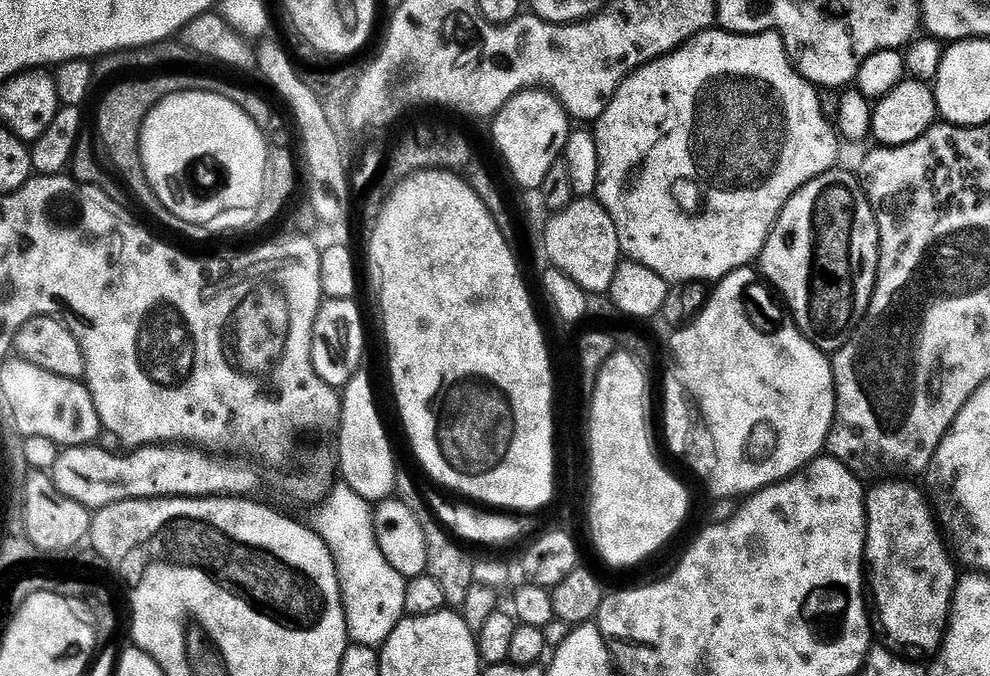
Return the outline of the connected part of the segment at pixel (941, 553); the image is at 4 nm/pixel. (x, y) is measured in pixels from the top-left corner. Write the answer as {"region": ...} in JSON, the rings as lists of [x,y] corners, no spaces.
{"region":[[[904,478],[882,480],[867,489],[864,501],[868,511],[868,533],[864,547],[866,580],[870,585],[875,615],[876,612],[880,615],[880,624],[888,631],[889,638],[905,644],[908,648],[935,654],[943,647],[944,636],[948,633],[948,620],[952,617],[952,599],[956,593],[958,564],[942,535],[929,497],[925,493],[923,496],[912,484],[915,483]]]}

